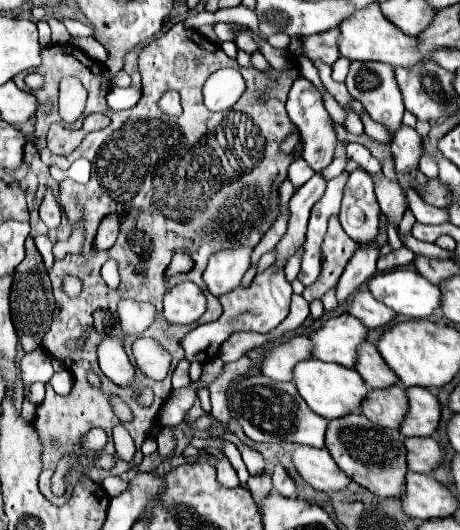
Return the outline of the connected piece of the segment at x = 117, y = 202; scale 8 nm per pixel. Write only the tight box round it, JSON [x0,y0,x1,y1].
[33,22,299,506]

